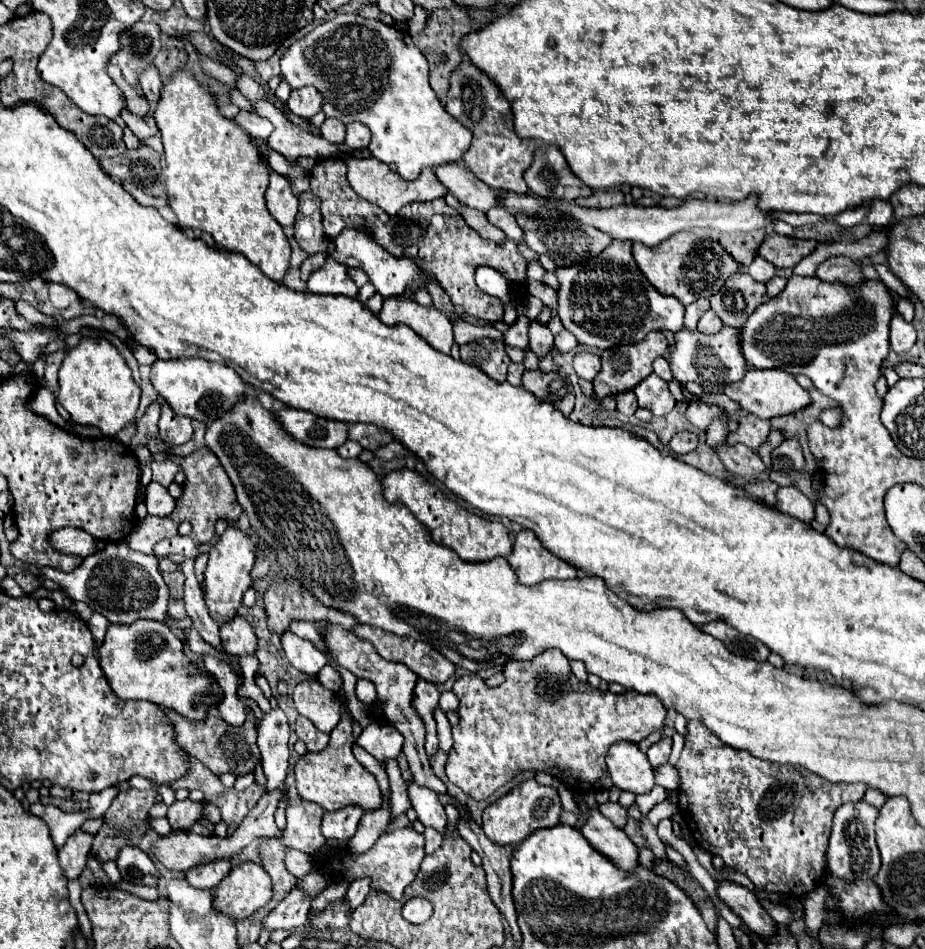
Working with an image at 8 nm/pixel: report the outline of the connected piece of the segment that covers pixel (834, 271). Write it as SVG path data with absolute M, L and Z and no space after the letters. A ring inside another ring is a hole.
M830 256L818 268L816 276L822 282L842 282L844 286L860 286L864 282L864 274L860 264L846 256Z

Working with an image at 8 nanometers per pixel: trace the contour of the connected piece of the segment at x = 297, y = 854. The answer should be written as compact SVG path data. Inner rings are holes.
M287 848L285 857L286 867L288 871L297 879L303 878L313 868L312 858L299 850Z

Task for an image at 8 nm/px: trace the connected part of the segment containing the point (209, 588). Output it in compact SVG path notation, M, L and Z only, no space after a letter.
M228 526L224 530L224 534L214 542L214 546L210 550L208 566L204 570L204 582L202 584L204 584L204 602L210 610L210 616L214 618L214 622L218 626L228 624L238 614L242 596L252 584L250 570L254 566L254 560L256 560L254 558L254 546L242 530Z

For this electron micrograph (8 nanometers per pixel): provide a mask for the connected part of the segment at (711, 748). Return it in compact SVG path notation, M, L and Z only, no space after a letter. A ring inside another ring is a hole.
M688 720L686 730L684 750L676 764L680 774L678 810L700 848L746 874L760 890L778 892L780 896L804 896L814 890L824 876L824 852L828 848L832 816L844 802L862 800L866 784L834 784L806 768L774 764L754 758L748 752L738 752L700 724L700 720Z

